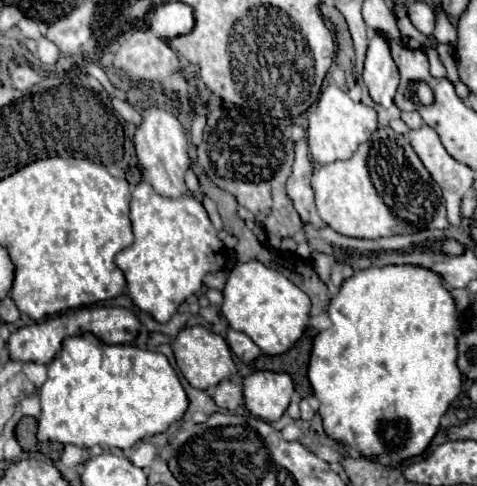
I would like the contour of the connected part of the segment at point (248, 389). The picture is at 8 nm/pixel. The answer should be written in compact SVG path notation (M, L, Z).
M254 372L242 378L244 406L256 418L274 422L290 404L294 392L292 378L278 372Z

